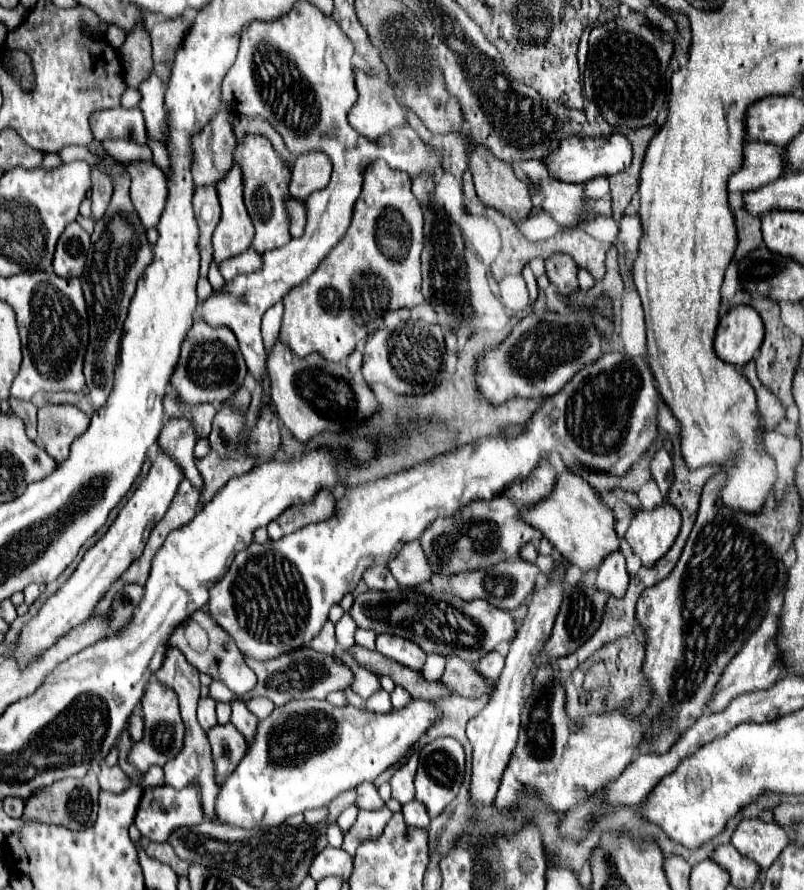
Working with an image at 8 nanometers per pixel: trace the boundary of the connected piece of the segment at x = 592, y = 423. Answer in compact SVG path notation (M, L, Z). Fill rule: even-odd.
M606 353L596 363L576 373L560 393L544 403L526 425L524 435L516 439L504 439L498 435L486 437L480 445L464 445L454 453L440 455L434 461L416 465L408 471L346 489L344 497L338 499L338 511L330 521L306 525L278 541L248 545L236 555L228 573L210 587L208 613L226 633L230 633L230 637L234 637L238 649L254 659L274 659L282 653L300 649L320 633L322 625L328 621L330 607L340 603L340 599L358 585L366 567L374 563L386 565L396 557L404 543L418 539L434 517L448 517L470 501L500 495L514 479L526 477L542 457L558 453L566 465L580 463L594 471L624 475L648 451L656 437L658 403L662 403L662 399L658 399L658 389L644 357L630 359L628 355Z

